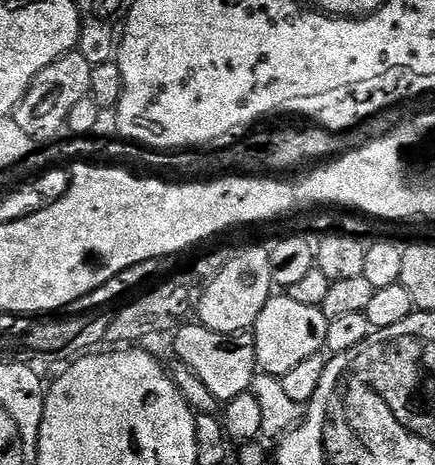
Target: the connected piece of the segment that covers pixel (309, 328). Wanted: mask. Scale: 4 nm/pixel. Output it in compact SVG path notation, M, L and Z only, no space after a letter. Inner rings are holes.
M285 295L272 296L265 303L261 315L257 315L254 327L255 354L259 360L258 368L264 373L271 373L282 379L297 363L305 363L309 355L317 355L327 348L325 331L327 320L320 307L304 307Z

